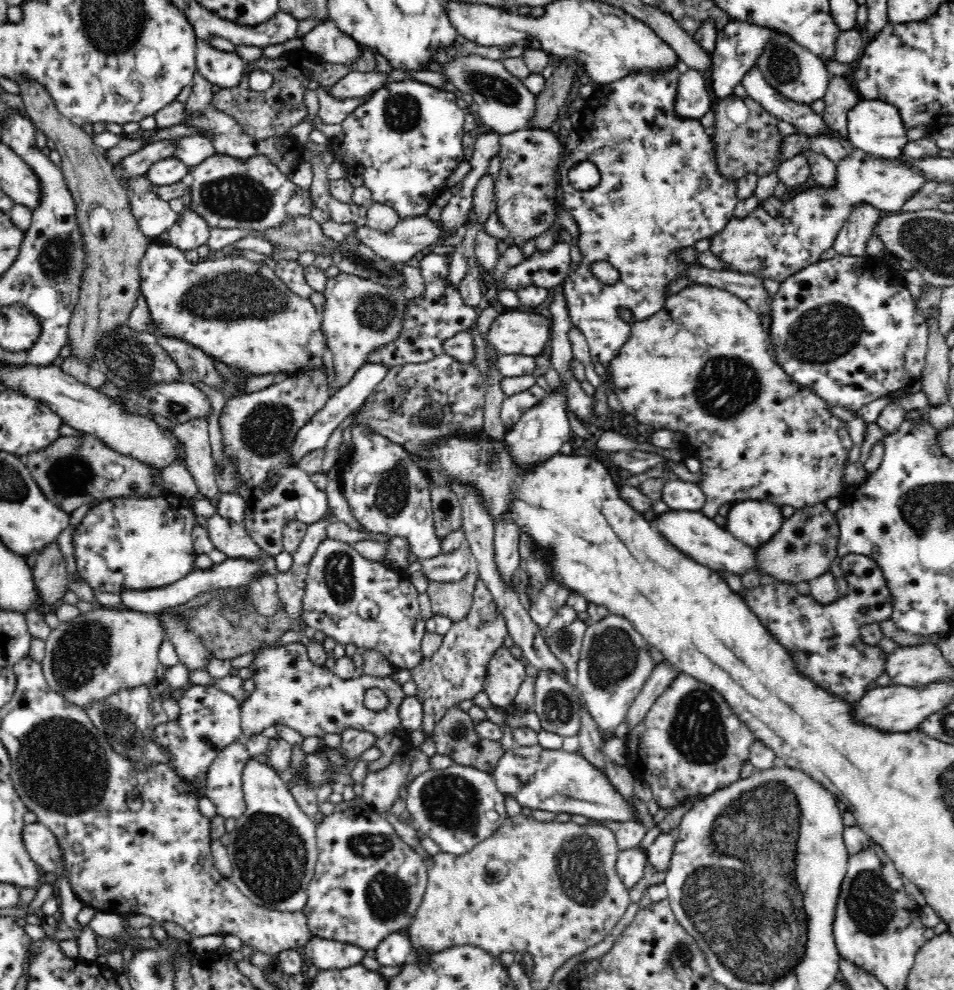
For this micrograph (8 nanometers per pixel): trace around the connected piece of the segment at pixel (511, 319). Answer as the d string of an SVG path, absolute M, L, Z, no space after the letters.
M505 310L487 328L485 340L500 355L535 357L550 338L551 320L536 312Z

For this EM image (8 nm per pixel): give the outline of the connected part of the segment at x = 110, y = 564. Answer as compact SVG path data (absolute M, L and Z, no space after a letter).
M167 491L155 497L99 501L86 512L80 526L72 534L77 572L92 589L114 594L124 587L143 591L174 584L195 568L194 524L196 516L191 508L182 506L182 499Z

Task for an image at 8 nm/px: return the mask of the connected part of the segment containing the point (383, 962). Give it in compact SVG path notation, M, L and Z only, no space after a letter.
M407 933L386 936L374 950L380 967L401 967L412 957L412 945Z

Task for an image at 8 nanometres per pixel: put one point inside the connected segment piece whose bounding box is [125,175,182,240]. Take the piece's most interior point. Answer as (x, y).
(154, 216)

